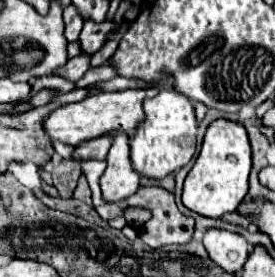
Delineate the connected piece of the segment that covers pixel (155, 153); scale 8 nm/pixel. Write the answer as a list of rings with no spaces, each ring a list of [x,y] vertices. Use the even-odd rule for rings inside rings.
[[[161,88],[157,96],[147,98],[145,118],[139,122],[139,130],[135,130],[135,138],[131,138],[131,162],[139,174],[149,178],[163,178],[173,170],[185,166],[195,154],[195,108],[185,94],[175,92],[175,88]]]

